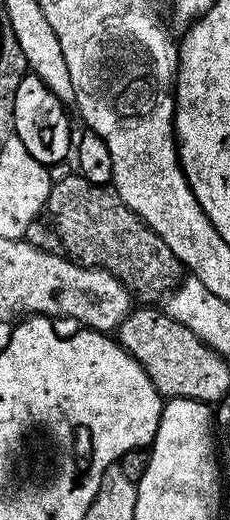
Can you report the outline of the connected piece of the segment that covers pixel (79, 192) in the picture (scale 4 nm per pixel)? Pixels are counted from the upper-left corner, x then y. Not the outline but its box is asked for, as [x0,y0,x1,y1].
[45,173,184,305]

